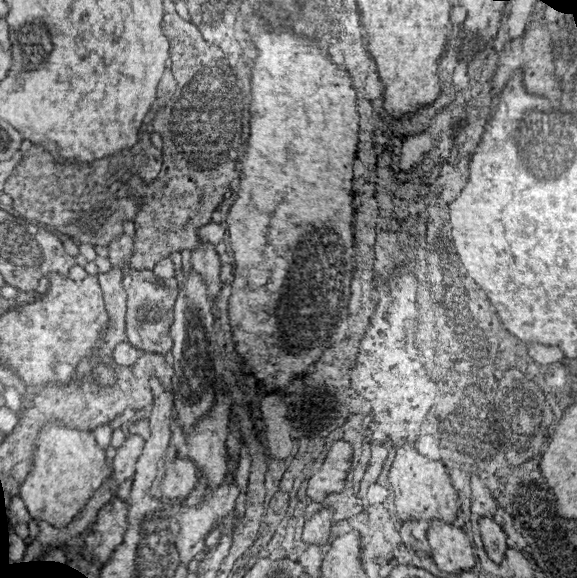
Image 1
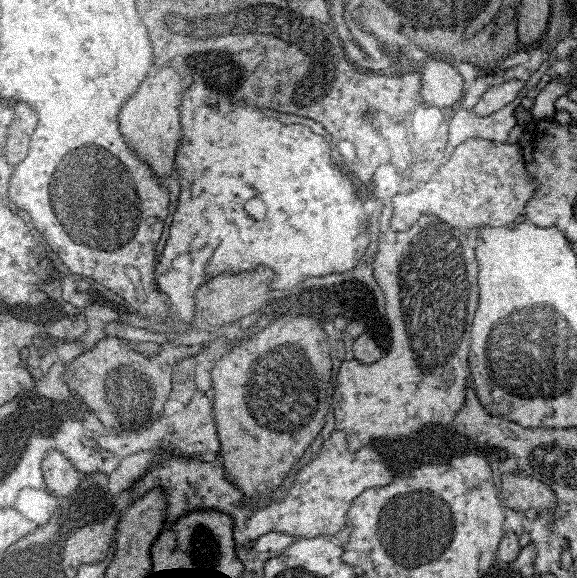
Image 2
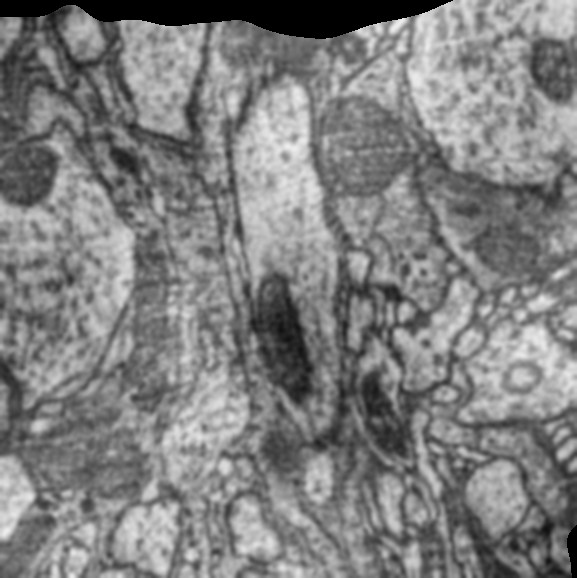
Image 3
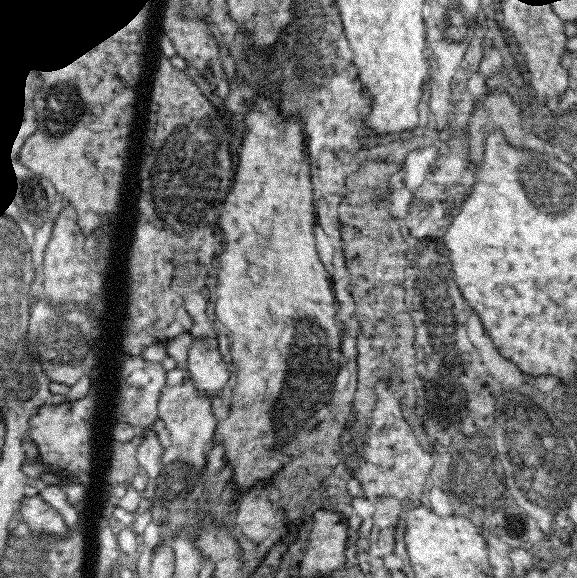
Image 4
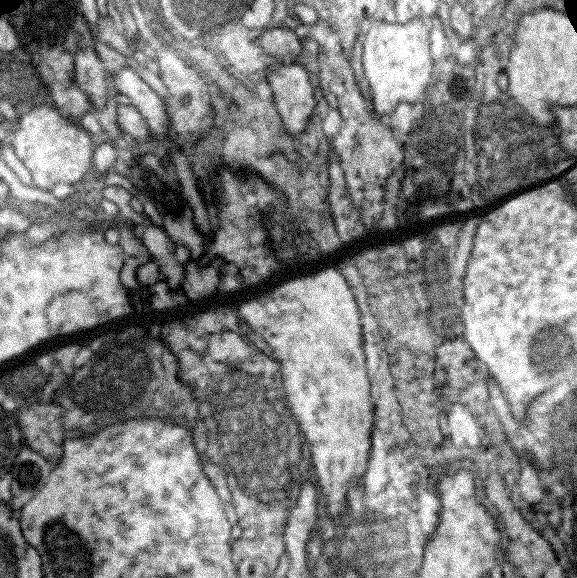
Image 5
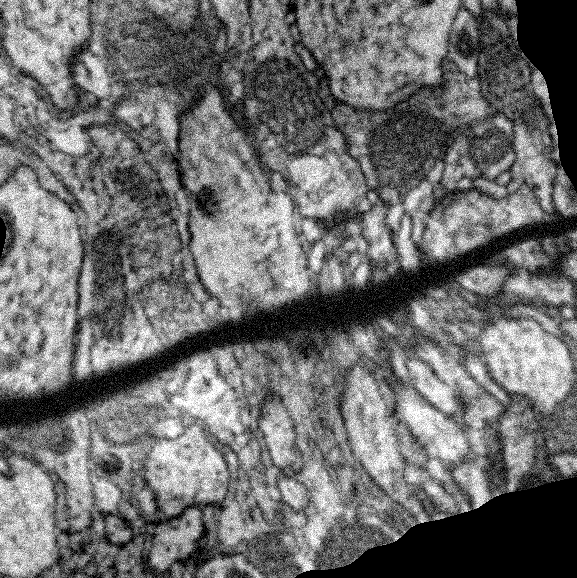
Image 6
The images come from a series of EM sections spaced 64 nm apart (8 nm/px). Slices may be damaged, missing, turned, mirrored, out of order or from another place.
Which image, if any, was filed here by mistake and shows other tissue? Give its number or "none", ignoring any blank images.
2

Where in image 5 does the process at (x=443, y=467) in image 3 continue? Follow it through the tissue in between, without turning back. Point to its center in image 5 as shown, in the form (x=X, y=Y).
(x=119, y=194)

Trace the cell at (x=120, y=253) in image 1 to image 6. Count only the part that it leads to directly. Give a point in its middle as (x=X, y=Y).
(x=374, y=229)

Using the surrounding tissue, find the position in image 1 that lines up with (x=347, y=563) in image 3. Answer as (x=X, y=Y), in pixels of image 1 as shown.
(x=261, y=523)

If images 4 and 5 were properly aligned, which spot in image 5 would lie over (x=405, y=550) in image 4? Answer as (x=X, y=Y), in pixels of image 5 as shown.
(x=360, y=66)

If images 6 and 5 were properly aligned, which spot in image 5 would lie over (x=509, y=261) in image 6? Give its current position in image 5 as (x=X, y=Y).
(x=34, y=233)

